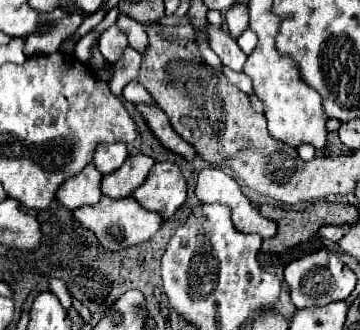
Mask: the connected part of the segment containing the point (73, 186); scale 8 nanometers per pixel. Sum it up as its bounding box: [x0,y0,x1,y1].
[57,164,103,210]

